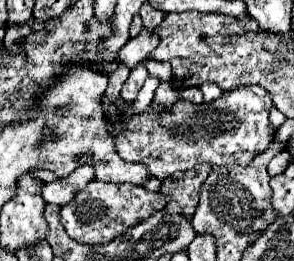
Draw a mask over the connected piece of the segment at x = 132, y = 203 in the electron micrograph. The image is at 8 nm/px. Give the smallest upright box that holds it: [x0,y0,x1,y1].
[60,179,166,245]

